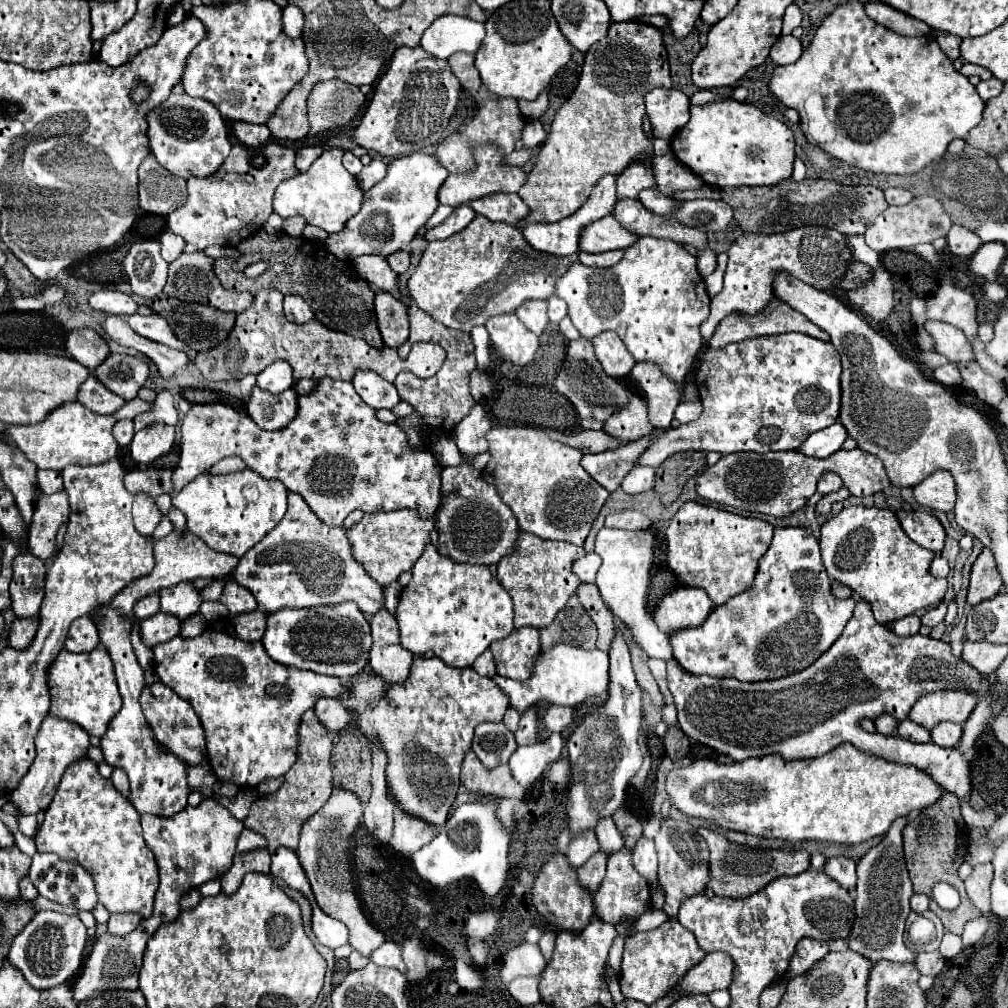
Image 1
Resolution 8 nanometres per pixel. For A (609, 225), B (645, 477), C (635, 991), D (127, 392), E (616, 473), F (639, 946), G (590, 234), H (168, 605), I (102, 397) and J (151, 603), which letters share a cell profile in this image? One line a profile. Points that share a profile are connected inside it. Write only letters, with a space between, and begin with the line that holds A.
A G
B
C F
D
E
H
I
J

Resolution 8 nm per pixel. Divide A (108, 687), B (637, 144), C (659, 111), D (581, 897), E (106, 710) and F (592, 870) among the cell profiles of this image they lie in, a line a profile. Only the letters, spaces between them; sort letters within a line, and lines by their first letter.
A E
B
C
D
F

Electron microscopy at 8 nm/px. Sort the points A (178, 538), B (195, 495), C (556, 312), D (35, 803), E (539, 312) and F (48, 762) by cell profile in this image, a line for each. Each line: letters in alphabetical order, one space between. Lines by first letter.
A
B
C
D F
E

